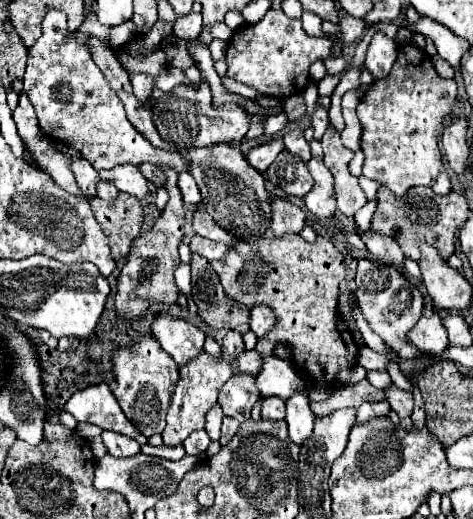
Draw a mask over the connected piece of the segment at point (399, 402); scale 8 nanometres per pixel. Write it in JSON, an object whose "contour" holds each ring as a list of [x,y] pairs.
{"contour":[[[395,385],[389,387],[391,391],[385,391],[387,395],[387,401],[389,405],[393,407],[393,411],[405,419],[405,417],[411,417],[411,411],[413,411],[413,393],[409,391],[403,391],[403,389],[397,389]]]}

